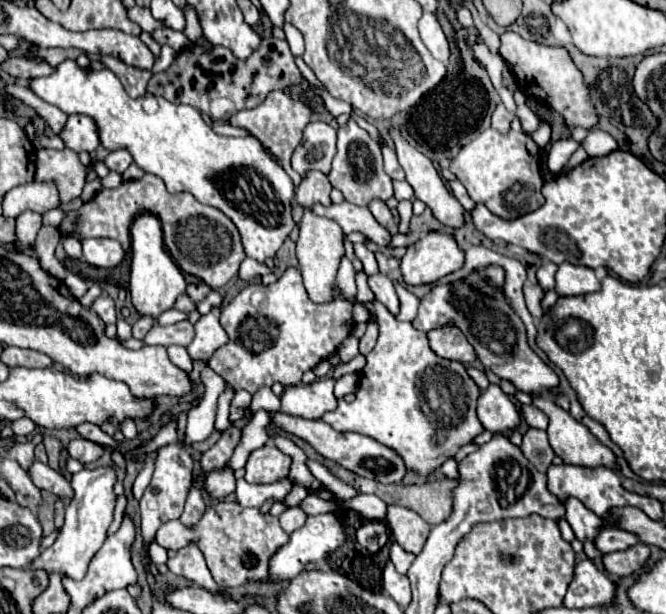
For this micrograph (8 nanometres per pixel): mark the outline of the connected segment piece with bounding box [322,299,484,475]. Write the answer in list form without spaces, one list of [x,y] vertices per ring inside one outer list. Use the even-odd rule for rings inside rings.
[[[376,299],[372,301],[372,307],[378,317],[380,335],[376,347],[366,357],[368,363],[360,373],[360,389],[356,399],[352,403],[340,399],[332,413],[322,415],[322,421],[332,425],[336,431],[354,431],[368,435],[386,447],[392,447],[404,459],[408,469],[414,469],[420,475],[428,475],[448,457],[454,457],[464,443],[470,443],[478,433],[484,431],[480,419],[476,417],[476,401],[480,397],[480,389],[468,377],[462,363],[446,361],[432,353],[426,333],[414,329],[412,323],[398,321]],[[436,367],[450,371],[450,379],[444,381],[446,389],[442,389],[442,403],[438,403],[434,409],[428,407],[428,413],[424,413],[420,385],[422,375],[426,369]]]

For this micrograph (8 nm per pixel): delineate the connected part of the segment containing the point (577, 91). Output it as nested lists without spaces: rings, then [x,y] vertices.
[[[508,31],[508,33],[502,35],[500,55],[504,57],[504,61],[516,73],[518,87],[524,89],[526,93],[534,95],[536,99],[546,101],[556,113],[562,113],[562,117],[566,119],[566,125],[570,129],[576,127],[576,125],[590,129],[598,123],[596,111],[594,111],[594,107],[590,105],[590,99],[588,99],[588,89],[586,89],[586,83],[582,79],[582,73],[576,69],[570,55],[566,53],[566,49],[538,45],[534,41],[522,39],[518,33]]]

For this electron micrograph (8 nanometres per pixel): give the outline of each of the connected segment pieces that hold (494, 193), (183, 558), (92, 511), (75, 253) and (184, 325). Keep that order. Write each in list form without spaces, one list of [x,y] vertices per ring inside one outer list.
[[[496,129],[482,131],[470,145],[464,145],[450,161],[450,171],[468,189],[468,195],[488,207],[502,219],[516,219],[542,207],[544,197],[540,193],[544,179],[540,173],[538,145],[524,131],[498,133]]]
[[[192,543],[184,549],[180,549],[176,553],[174,559],[168,559],[168,569],[174,573],[174,575],[180,575],[180,577],[186,577],[190,579],[192,583],[204,587],[206,591],[214,593],[214,595],[222,595],[224,589],[212,579],[212,573],[210,569],[206,567],[206,561],[204,561],[204,555],[200,553],[200,549]]]
[[[98,467],[98,469],[84,469],[72,475],[72,489],[74,497],[66,507],[66,523],[50,549],[44,549],[34,561],[32,569],[46,569],[48,573],[56,571],[60,575],[68,575],[72,579],[82,579],[86,575],[88,563],[94,553],[102,547],[108,527],[112,525],[114,505],[116,505],[116,469],[114,467]]]
[[[67,236],[63,238],[62,243],[67,257],[71,259],[80,259],[82,257],[82,245],[78,239]]]
[[[186,319],[180,323],[168,325],[168,327],[154,325],[144,341],[146,341],[146,345],[162,345],[162,347],[182,345],[182,347],[188,347],[192,343],[192,339],[194,339],[194,327]]]

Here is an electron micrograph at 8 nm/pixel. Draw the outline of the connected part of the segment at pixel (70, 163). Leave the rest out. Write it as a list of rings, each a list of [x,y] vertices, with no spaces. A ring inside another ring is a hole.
[[[40,149],[36,153],[36,181],[54,181],[60,191],[62,203],[80,197],[86,183],[86,167],[70,149]]]

